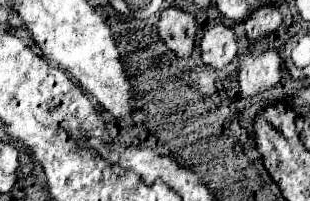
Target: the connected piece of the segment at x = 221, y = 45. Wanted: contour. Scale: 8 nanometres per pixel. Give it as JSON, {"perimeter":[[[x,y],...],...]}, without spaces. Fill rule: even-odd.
{"perimeter":[[[223,24],[211,26],[205,32],[199,48],[201,48],[203,64],[211,66],[215,70],[225,68],[237,56],[237,50],[239,50],[233,30],[223,26]]]}

